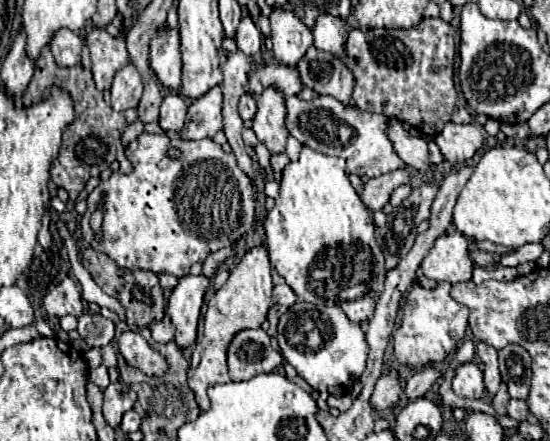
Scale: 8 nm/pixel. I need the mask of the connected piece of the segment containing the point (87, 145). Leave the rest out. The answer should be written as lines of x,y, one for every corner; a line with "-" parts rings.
46,47
42,51
42,57
36,61
34,77
22,97
22,105
32,107
34,103
46,101
50,97
50,87
58,87
58,89
66,91
74,101
74,121
62,133
62,147
60,147
58,157
52,163
50,179
58,187
64,187
68,191
70,199
76,199
84,191
88,179
98,177
102,169
110,167
112,161
116,161
116,155
122,149
120,137
122,137
124,129
138,119
138,111
128,109
128,111
116,113
111,107
110,91
98,91
94,87
90,71
82,69
82,65
74,67
74,69
58,67
54,63
50,49

